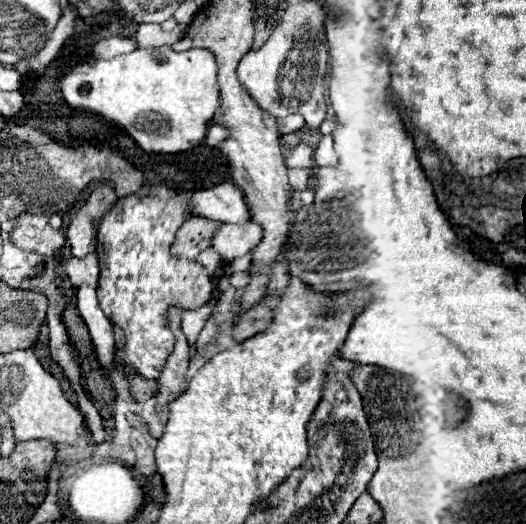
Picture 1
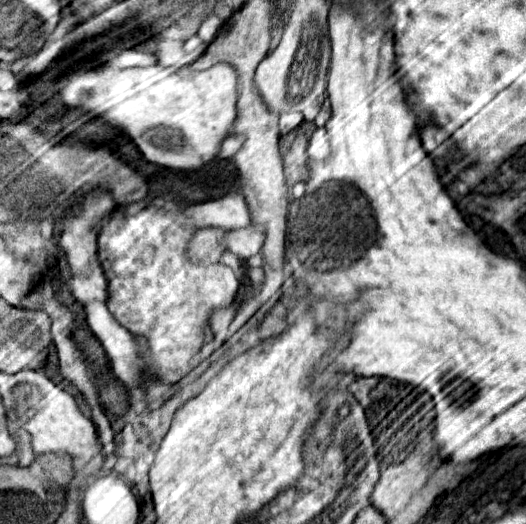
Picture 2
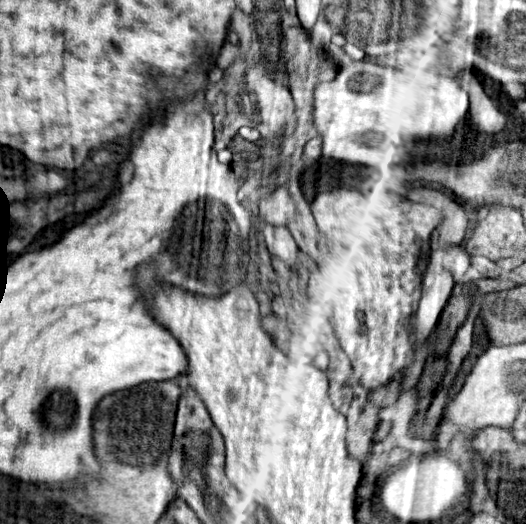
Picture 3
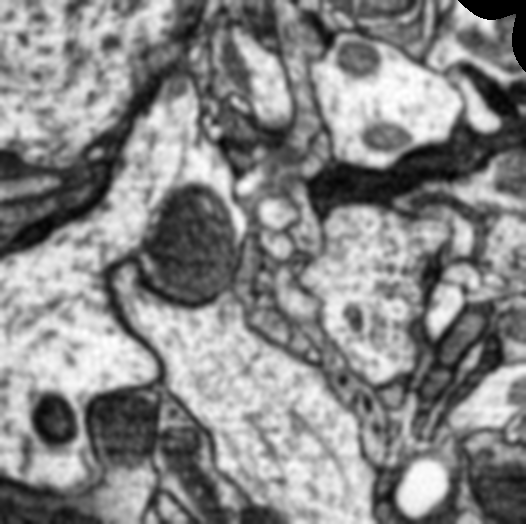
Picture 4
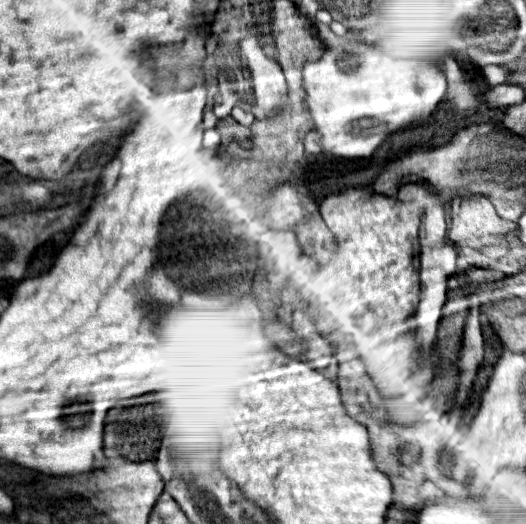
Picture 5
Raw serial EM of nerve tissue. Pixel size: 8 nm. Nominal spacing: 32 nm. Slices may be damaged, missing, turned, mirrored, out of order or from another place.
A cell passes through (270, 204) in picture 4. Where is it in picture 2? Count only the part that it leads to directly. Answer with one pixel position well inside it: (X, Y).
(229, 213)

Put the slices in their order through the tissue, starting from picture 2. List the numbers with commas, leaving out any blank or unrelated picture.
2, 1, 5, 3, 4

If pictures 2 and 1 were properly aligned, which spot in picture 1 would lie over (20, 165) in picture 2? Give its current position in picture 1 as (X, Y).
(32, 167)

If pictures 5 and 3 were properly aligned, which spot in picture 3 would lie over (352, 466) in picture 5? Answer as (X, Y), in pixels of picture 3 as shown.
(330, 457)

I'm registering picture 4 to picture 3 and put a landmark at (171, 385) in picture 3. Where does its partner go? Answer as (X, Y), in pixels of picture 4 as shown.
(151, 391)

